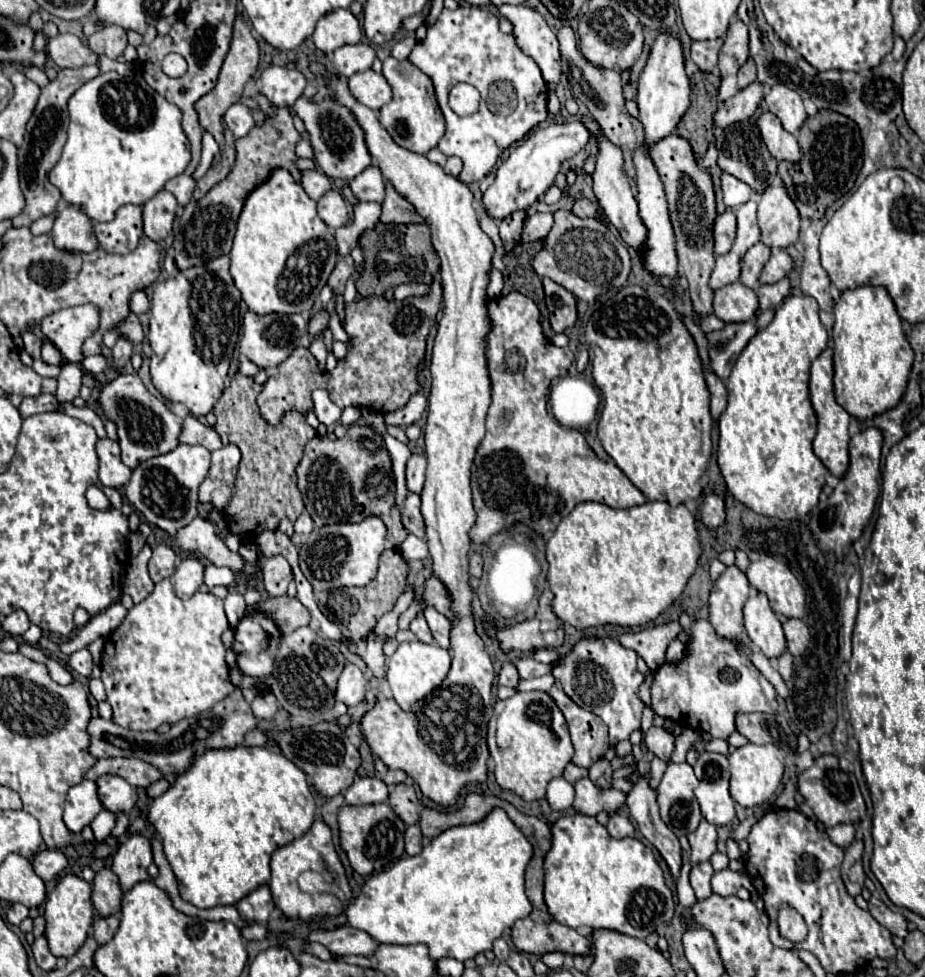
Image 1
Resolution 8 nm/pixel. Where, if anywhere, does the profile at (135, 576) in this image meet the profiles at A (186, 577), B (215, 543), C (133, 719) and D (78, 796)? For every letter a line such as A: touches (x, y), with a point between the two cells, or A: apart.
A: apart
B: apart
C: touches (146, 597)
D: apart

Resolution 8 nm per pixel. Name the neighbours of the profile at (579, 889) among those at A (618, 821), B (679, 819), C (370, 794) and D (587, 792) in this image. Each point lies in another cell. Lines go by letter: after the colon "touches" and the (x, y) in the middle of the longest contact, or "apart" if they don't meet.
A: touches (618, 838)
B: apart
C: apart
D: touches (586, 814)

